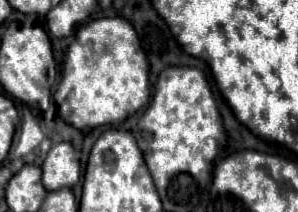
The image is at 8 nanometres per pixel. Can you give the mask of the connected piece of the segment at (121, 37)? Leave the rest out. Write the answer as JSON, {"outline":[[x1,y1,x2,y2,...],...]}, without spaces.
{"outline":[[98,18,90,24,83,24,75,33,68,48,62,68,61,81,53,100,58,104,60,116,76,128,96,128,102,124,112,124,124,120,126,116,138,112,150,101,149,64,140,40,126,18]]}

